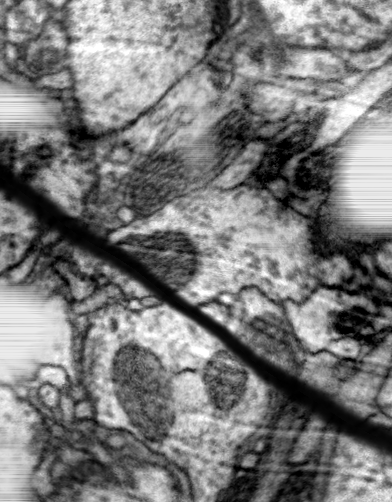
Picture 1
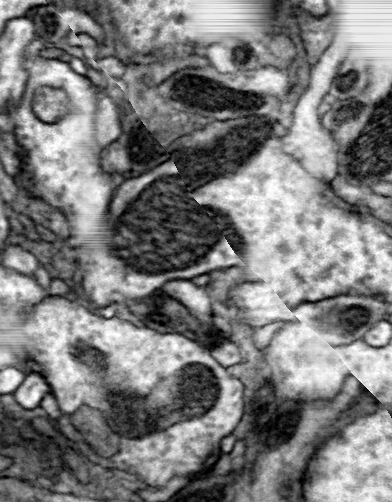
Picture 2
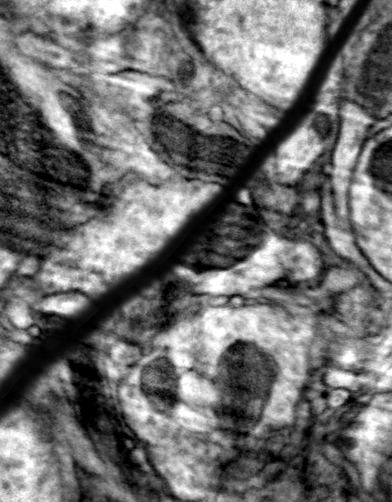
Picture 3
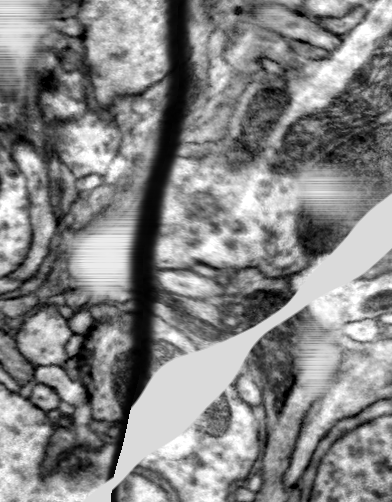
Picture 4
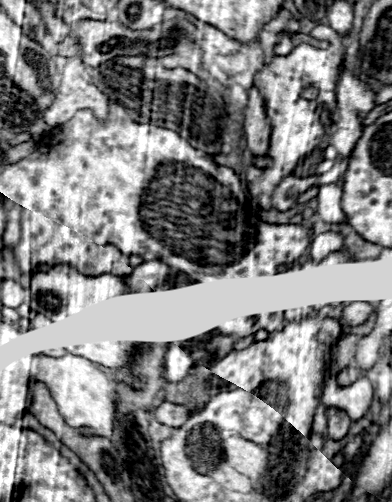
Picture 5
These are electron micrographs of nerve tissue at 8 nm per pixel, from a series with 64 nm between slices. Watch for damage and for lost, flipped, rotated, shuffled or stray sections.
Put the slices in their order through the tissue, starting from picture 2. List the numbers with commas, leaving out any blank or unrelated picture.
2, 5, 3, 1, 4

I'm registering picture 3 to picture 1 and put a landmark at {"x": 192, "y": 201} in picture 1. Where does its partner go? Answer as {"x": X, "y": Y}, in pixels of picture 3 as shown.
{"x": 200, "y": 192}

